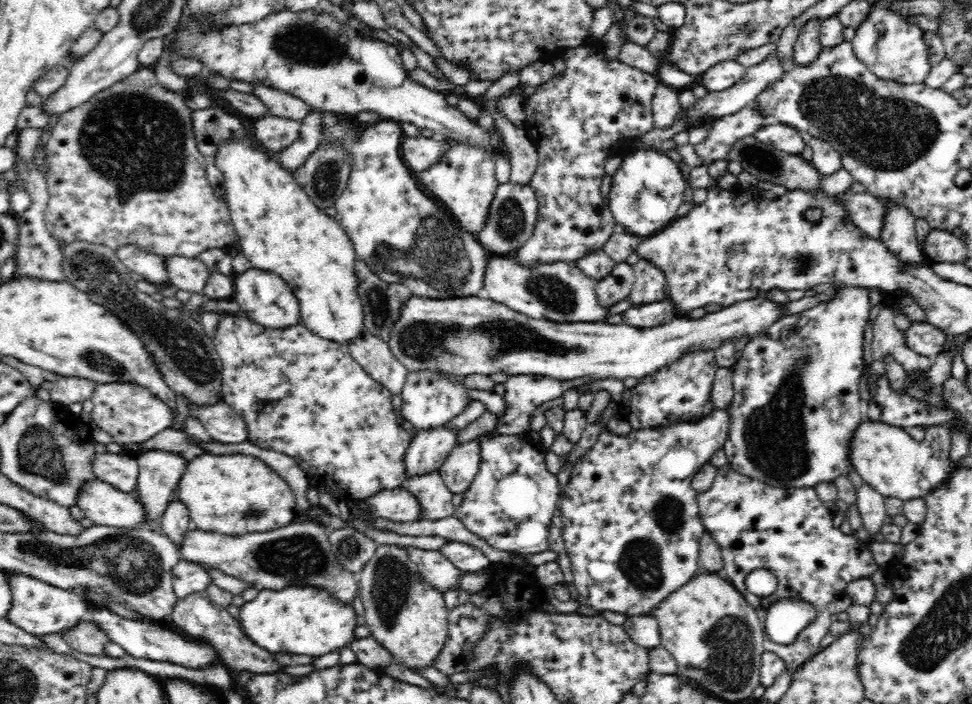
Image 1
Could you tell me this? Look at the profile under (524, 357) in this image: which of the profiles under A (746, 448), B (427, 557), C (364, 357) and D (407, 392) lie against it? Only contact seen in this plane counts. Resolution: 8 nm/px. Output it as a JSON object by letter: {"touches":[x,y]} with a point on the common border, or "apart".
{"A":{"touches":[768,327]},"B":"apart","C":{"touches":[397,358]},"D":{"touches":[421,370]}}

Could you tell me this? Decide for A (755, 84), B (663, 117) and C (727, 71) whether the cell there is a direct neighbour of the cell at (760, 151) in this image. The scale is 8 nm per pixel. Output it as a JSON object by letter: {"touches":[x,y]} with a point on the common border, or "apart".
{"A":"apart","B":"apart","C":"apart"}

